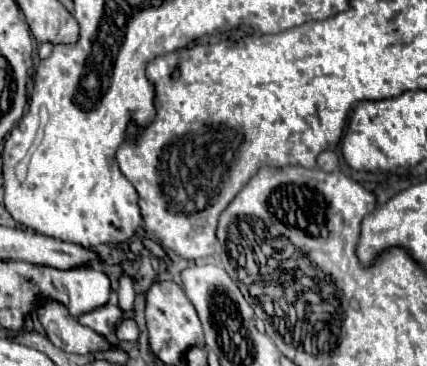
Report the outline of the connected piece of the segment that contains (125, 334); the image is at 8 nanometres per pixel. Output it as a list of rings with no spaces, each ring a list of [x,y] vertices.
[[[124,318],[120,322],[120,326],[116,328],[116,338],[118,340],[128,340],[128,342],[136,342],[138,340],[138,324],[132,318]]]

